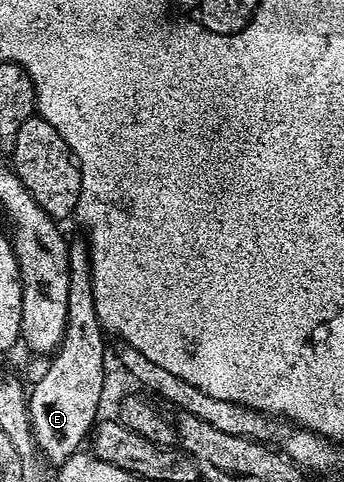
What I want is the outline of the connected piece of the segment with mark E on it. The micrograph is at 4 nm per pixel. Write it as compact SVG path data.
M72 243L67 249L69 258L69 306L63 340L50 357L51 365L39 376L35 385L30 385L27 409L31 419L33 438L37 442L43 459L51 466L64 464L84 447L89 433L100 419L99 403L103 400L103 336L105 330L97 318L93 286L91 285L91 254L86 243Z

